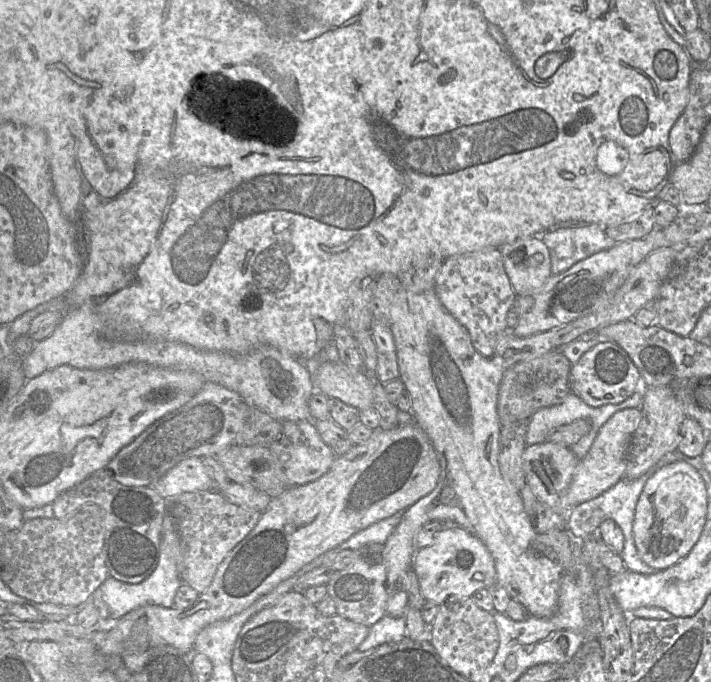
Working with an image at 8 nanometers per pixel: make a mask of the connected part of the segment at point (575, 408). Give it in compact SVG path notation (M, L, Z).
M643 384L626 400L617 404L604 404L601 406L590 406L586 404L580 397L572 391L566 396L564 401L560 404L543 407L538 409L527 421L526 444L531 445L541 443L548 440L549 435L556 428L572 423L581 418L588 419L591 427L586 435L584 435L578 442L570 446L573 453L578 459L583 458L589 451L593 441L595 440L599 429L602 425L617 411L625 408L639 408L642 402L642 391L645 388Z

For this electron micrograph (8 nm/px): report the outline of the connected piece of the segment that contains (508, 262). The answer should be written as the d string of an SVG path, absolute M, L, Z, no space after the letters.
M540 236L519 238L497 248L501 251L505 271L516 296L534 293L552 275L550 252Z

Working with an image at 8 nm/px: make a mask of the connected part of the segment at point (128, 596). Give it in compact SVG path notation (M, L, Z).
M162 539L158 564L146 579L137 584L130 584L109 576L99 589L110 608L110 618L120 619L130 611L147 604L155 604L166 608L174 606L175 594L182 583L176 561L172 557L168 545Z

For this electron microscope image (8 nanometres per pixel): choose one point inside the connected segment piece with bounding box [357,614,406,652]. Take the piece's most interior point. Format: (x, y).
(388, 629)

